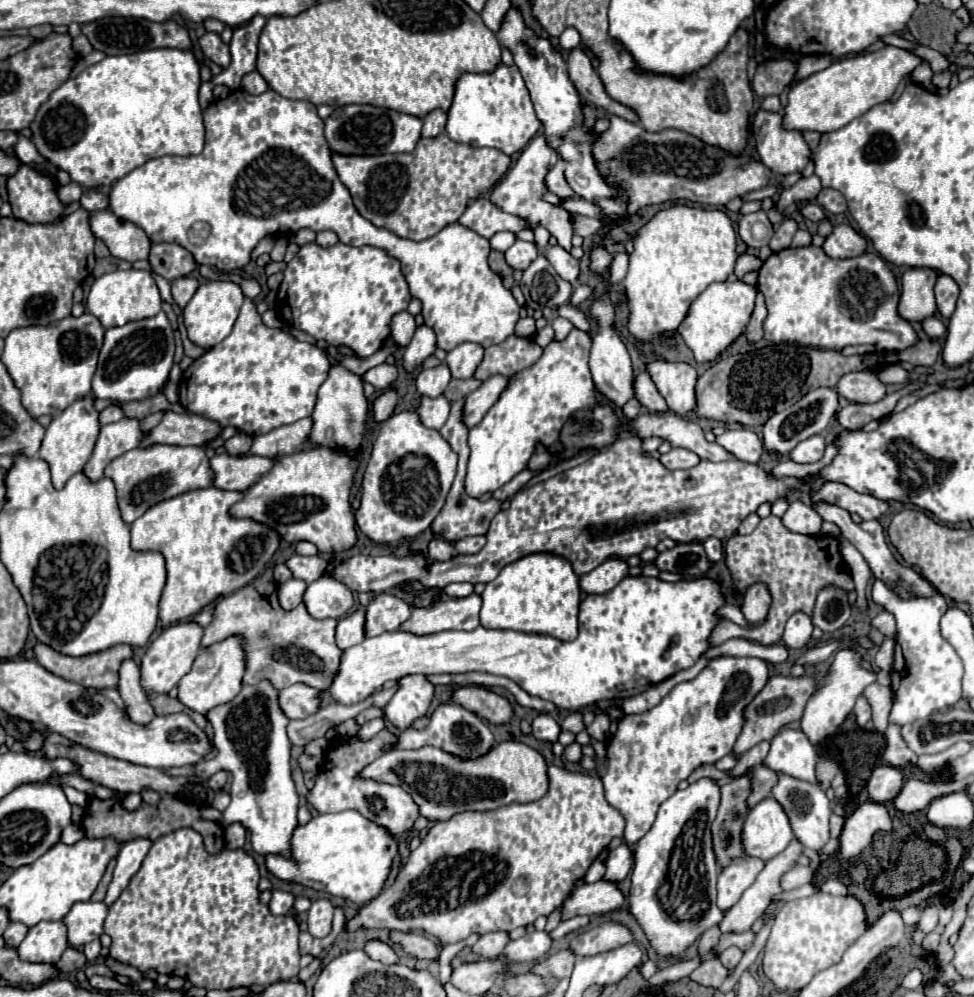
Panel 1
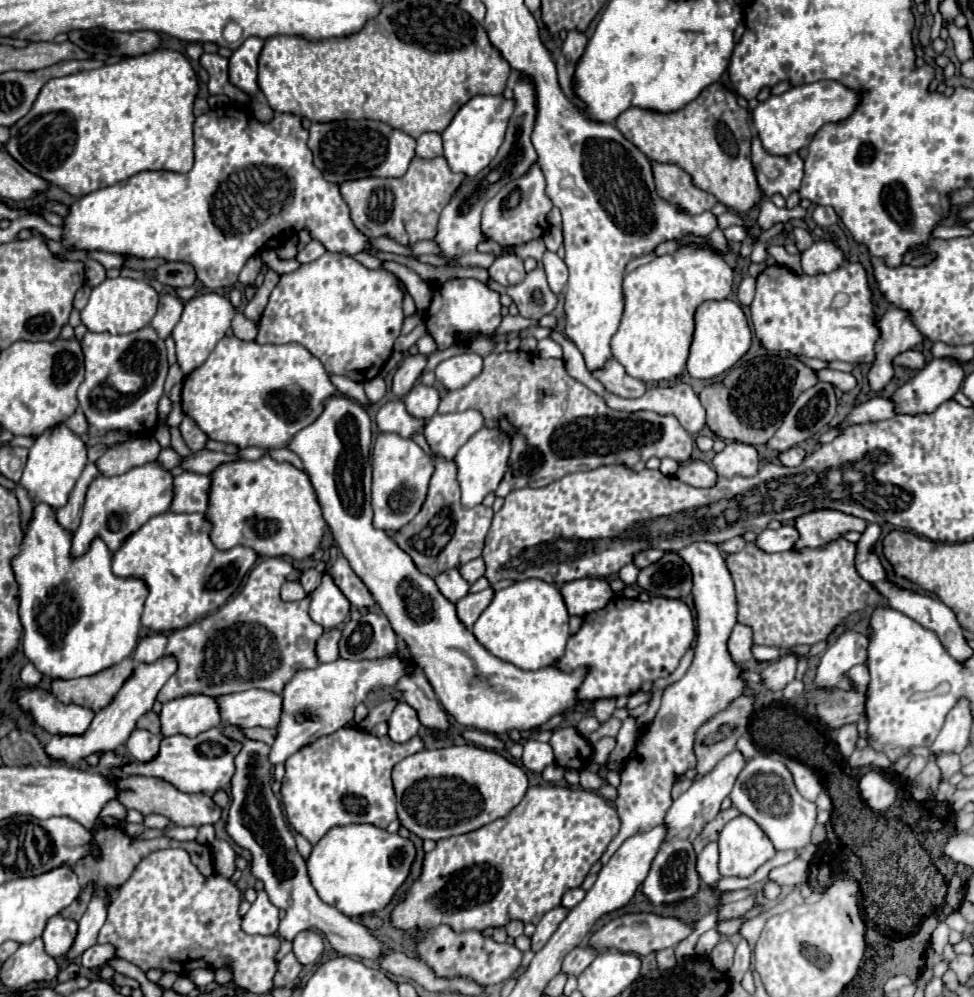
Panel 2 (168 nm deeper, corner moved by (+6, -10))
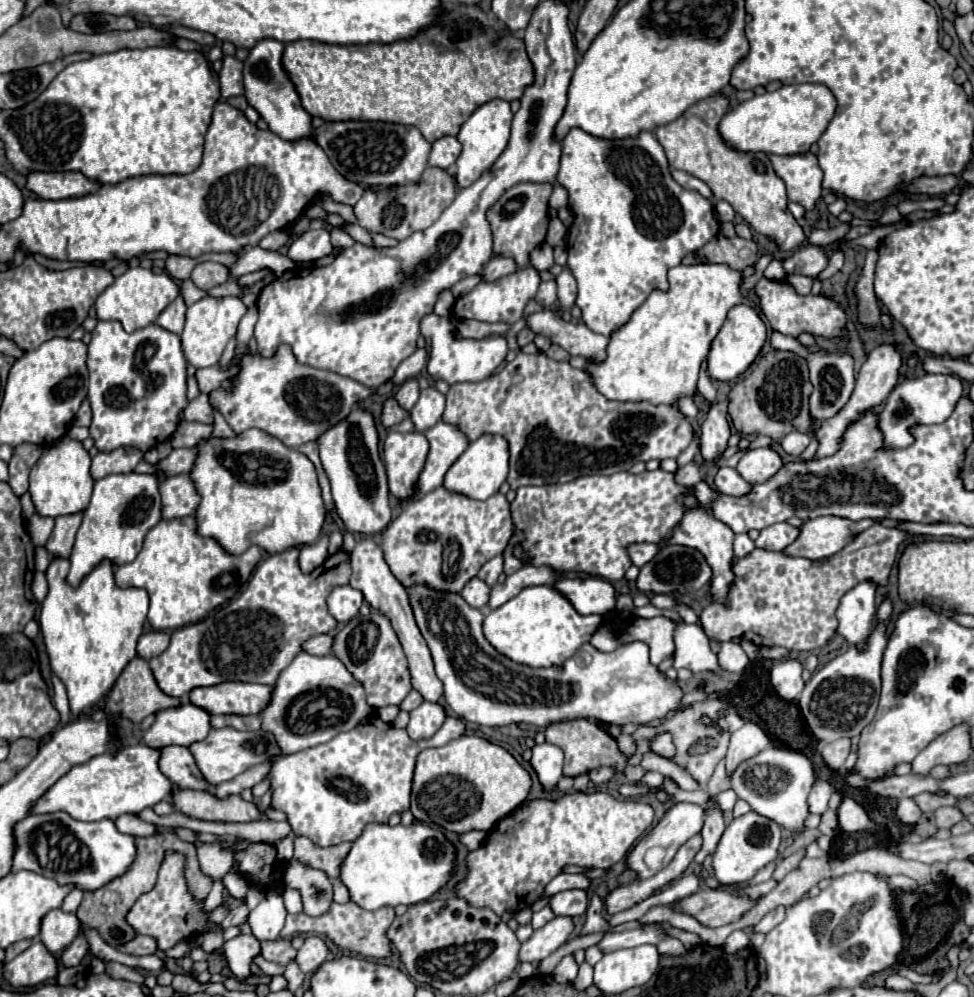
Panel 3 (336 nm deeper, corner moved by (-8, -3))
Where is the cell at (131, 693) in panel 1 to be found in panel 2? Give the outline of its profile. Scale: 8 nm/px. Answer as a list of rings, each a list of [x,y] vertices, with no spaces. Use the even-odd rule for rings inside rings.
[[[136,728],[126,742],[126,752],[136,760],[146,762],[158,754],[158,746],[160,746],[160,736],[154,736],[148,730]]]

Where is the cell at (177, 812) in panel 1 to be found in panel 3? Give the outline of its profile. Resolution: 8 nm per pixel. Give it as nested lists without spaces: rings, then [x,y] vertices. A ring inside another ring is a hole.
[[[166,833],[166,835],[154,835],[154,837],[138,837],[136,847],[138,847],[138,857],[134,861],[134,865],[130,867],[130,871],[124,873],[122,877],[114,879],[112,883],[104,885],[98,891],[84,893],[84,899],[82,899],[82,903],[78,907],[78,913],[76,913],[80,923],[84,923],[86,927],[96,929],[98,935],[112,947],[120,947],[126,941],[132,941],[136,937],[134,929],[126,921],[126,913],[130,911],[130,905],[134,905],[134,901],[142,893],[148,893],[154,887],[154,881],[158,877],[158,865],[162,865],[162,857],[164,857],[166,851],[178,851],[186,857],[186,869],[184,869],[186,885],[190,885],[190,893],[194,893],[194,897],[198,897],[198,901],[204,901],[208,897],[210,889],[212,889],[212,881],[206,875],[202,875],[202,871],[198,867],[196,847],[192,843],[186,843],[186,841],[178,839],[172,833]]]

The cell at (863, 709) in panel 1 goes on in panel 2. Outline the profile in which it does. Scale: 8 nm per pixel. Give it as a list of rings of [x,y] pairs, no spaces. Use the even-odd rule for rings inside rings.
[[[846,724],[844,728],[840,728],[840,730],[836,732],[836,742],[838,742],[838,748],[840,748],[842,756],[848,758],[848,756],[856,750],[858,724]]]

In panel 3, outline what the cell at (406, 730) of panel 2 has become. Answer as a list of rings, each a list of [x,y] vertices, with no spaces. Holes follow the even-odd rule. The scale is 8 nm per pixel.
[[[424,701],[420,707],[416,707],[410,713],[410,723],[408,723],[408,735],[412,739],[426,739],[432,737],[440,727],[442,721],[446,719],[446,711],[440,703],[430,703]]]

